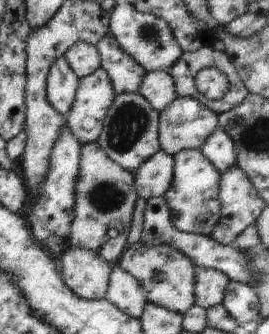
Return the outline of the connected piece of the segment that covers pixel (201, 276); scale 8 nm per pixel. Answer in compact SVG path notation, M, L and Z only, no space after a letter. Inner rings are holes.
M196 266L195 267L195 304L207 309L221 304L229 277L217 269Z

